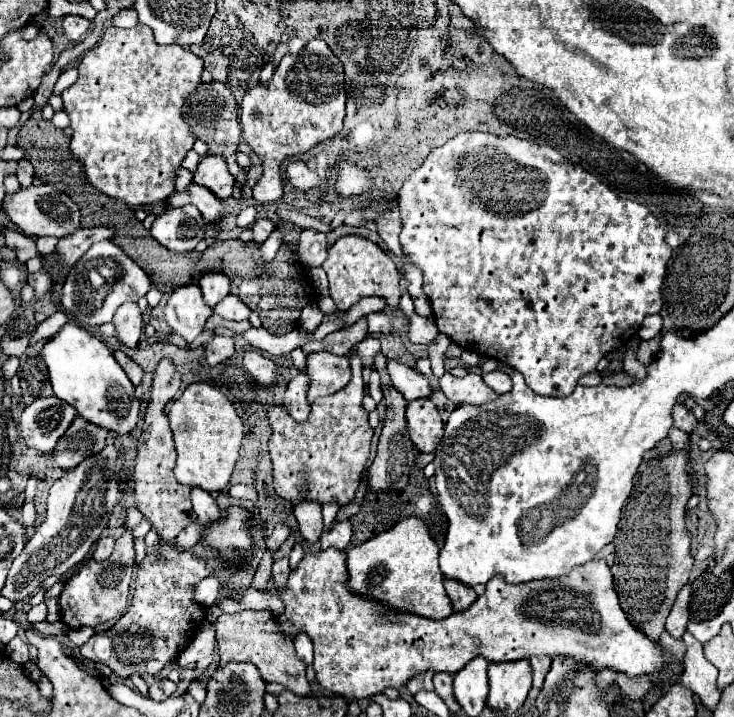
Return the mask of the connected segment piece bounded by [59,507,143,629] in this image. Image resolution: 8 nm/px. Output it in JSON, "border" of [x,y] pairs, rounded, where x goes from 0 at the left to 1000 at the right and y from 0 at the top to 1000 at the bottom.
{"border":[[[184,707],[170,713],[170,743],[157,755],[157,766],[146,782],[124,782],[124,791],[110,791],[105,802],[97,805],[97,810],[89,816],[80,833],[80,849],[83,863],[97,877],[124,872],[132,874],[135,869],[143,869],[149,863],[162,863],[173,849],[173,833],[176,833],[176,810],[184,794],[184,749],[181,735],[195,727],[192,713]]]}

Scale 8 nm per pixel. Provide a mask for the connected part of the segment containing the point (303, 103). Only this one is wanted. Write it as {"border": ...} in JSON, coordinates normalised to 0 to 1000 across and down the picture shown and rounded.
{"border":[[[421,57],[410,77],[388,77],[364,121],[345,121],[328,141],[331,194],[356,222],[358,247],[345,261],[345,275],[358,285],[386,272],[383,227],[388,219],[416,213],[432,199],[459,188],[470,163],[467,91],[443,57]]]}

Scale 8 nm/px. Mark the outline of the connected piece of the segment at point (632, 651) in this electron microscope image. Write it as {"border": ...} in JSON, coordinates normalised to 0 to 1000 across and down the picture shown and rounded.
{"border":[[[456,763],[435,766],[432,771],[418,771],[405,794],[396,796],[388,819],[377,821],[372,805],[364,808],[364,819],[356,827],[369,827],[383,833],[386,855],[375,855],[375,866],[388,888],[402,891],[407,880],[416,880],[429,902],[426,933],[432,941],[432,953],[470,975],[500,975],[511,967],[519,967],[525,958],[546,961],[560,944],[571,939],[623,939],[628,936],[644,916],[658,914],[666,922],[704,922],[726,914],[775,914],[792,916],[797,925],[819,933],[838,933],[857,944],[871,941],[898,941],[903,930],[911,930],[906,947],[917,947],[920,939],[928,936],[925,925],[917,925],[911,914],[903,911],[898,900],[892,900],[881,886],[871,883],[849,849],[843,847],[843,833],[835,819],[835,802],[824,780],[808,780],[797,788],[781,791],[781,796],[770,805],[734,808],[707,816],[693,816],[674,805],[663,813],[663,824],[650,833],[650,838],[634,852],[620,852],[606,863],[582,863],[568,855],[541,852],[533,844],[525,844],[514,835],[489,830],[475,821],[475,796],[473,796],[473,774]]]}

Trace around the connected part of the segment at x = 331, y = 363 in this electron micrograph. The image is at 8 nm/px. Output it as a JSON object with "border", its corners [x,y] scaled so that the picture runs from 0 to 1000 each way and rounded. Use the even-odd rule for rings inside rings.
{"border":[[[424,492],[418,495],[418,506],[413,515],[416,523],[421,523],[421,545],[418,556],[421,562],[429,559],[429,554],[451,551],[451,520],[478,520],[475,498],[459,498],[454,492]]]}

